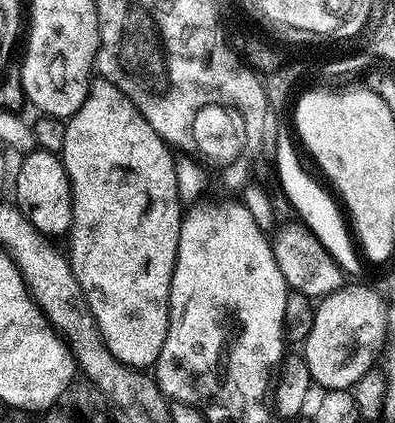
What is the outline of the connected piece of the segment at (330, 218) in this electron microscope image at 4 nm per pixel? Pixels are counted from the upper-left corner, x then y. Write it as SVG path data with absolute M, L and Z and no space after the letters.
M281 131L277 136L275 152L275 160L277 159L276 184L286 193L286 197L299 221L314 233L316 242L323 247L324 252L328 254L335 266L339 267L345 275L360 274L357 272L361 269L360 259L362 260L362 258L354 246L351 229L347 224L346 214L343 212L338 198L320 180L317 182L305 170L305 165L301 162L302 154L299 152L298 142L295 140L294 134L289 133Z

